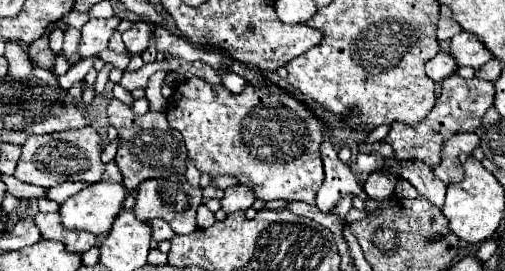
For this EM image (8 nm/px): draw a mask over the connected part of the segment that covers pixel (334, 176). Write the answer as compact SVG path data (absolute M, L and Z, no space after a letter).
M325 132L325 142L321 144L321 158L325 166L325 180L317 192L317 208L323 214L329 214L341 202L341 198L345 198L345 194L355 194L355 190L361 190L361 186L357 184L351 168L337 158L329 132Z

